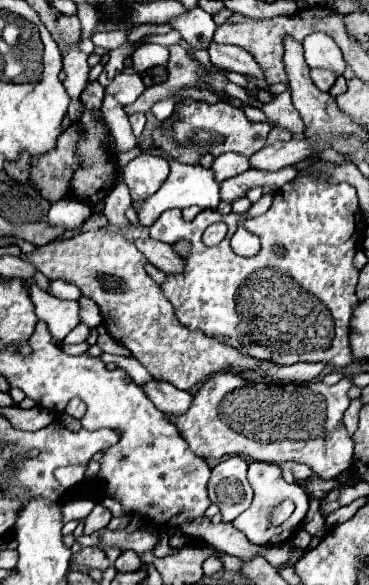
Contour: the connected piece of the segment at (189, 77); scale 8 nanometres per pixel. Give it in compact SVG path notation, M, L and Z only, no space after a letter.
M170 45L170 61L168 61L168 71L170 71L170 77L166 83L162 85L154 85L154 87L148 87L132 105L126 105L124 111L130 115L130 113L136 113L136 111L150 111L150 107L160 101L160 99L166 99L166 97L176 97L176 103L180 103L178 99L178 91L186 85L190 87L200 87L204 89L204 85L200 83L200 75L198 75L198 69L202 65L194 59L190 59L186 55L186 51L180 47L180 45Z

